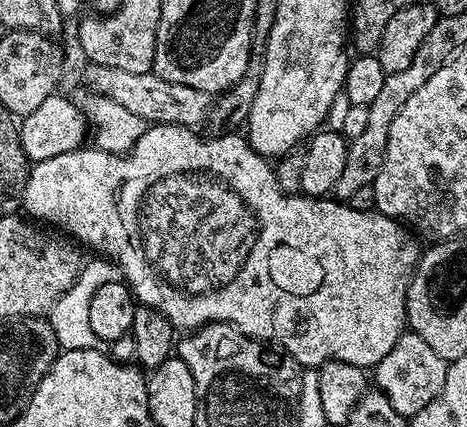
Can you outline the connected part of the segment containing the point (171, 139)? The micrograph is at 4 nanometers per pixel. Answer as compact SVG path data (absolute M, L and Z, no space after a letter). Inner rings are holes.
M152 124L141 134L140 140L126 155L103 152L94 146L82 146L72 152L32 163L23 191L22 211L44 225L54 226L72 241L80 245L88 244L95 251L92 253L110 258L118 264L122 279L129 285L136 301L159 312L175 330L181 330L181 328L198 330L212 322L229 324L252 340L271 342L267 340L275 339L280 344L276 345L286 355L294 358L307 370L318 369L320 364L330 360L349 362L364 370L374 369L389 350L393 349L399 336L408 327L407 287L411 285L411 275L415 273L421 255L421 247L419 248L418 242L414 240L416 237L400 221L393 219L392 216L385 216L378 210L362 212L353 210L346 202L340 202L334 198L316 198L282 192L275 180L272 161L268 157L257 154L257 150L253 150L253 146L247 141L246 135L215 134L207 138L211 140L202 140L199 134L198 131L182 128L176 124ZM149 182L155 182L155 214L139 214L139 220L135 220L137 200L141 200L139 196L141 192L145 192L145 186Z

